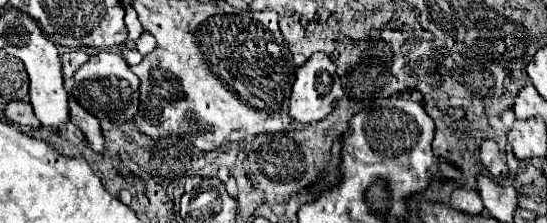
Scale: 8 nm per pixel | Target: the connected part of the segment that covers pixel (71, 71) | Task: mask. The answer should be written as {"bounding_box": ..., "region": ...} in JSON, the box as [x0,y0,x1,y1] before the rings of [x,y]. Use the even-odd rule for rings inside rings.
{"bounding_box":[61,49,89,79],"region":[[[75,49],[75,51],[67,51],[61,55],[61,63],[63,63],[63,77],[69,79],[75,75],[75,71],[89,61],[89,53],[83,49]]]}

